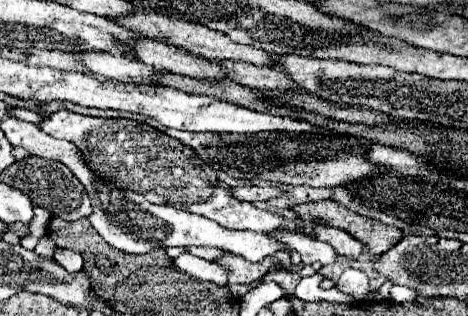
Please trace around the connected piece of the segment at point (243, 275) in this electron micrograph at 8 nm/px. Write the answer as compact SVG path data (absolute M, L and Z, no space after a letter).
M225 251L221 257L217 257L213 261L219 263L227 271L229 283L243 283L243 285L251 285L257 279L261 279L269 271L269 267L273 265L273 257L267 257L259 263L251 263L239 255L229 253L229 251Z

